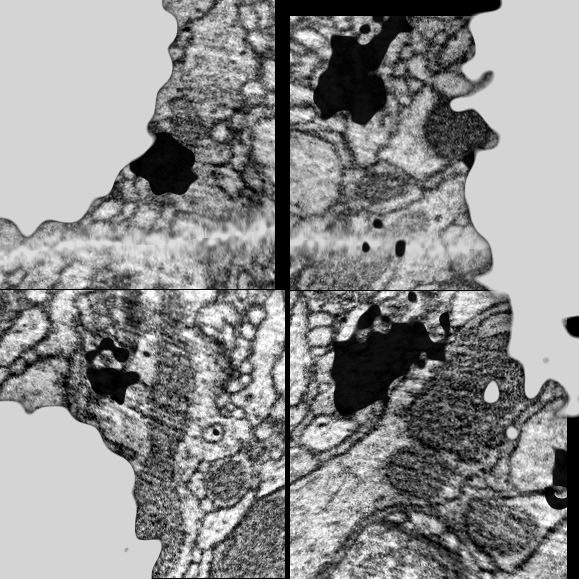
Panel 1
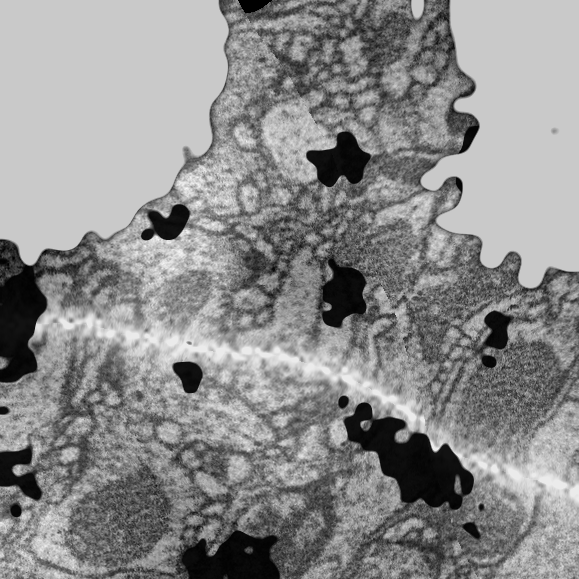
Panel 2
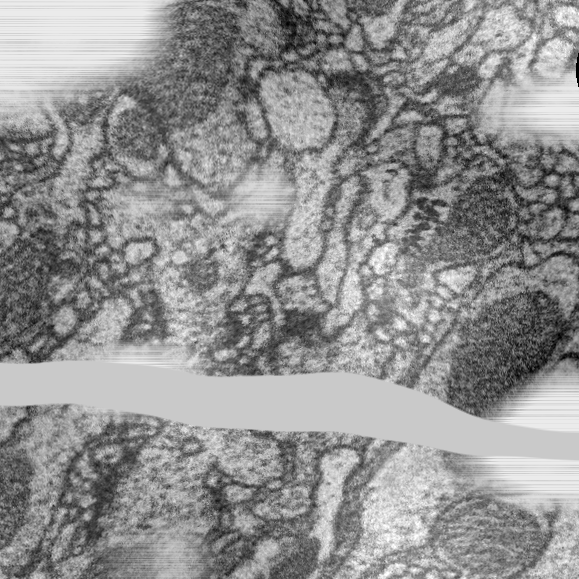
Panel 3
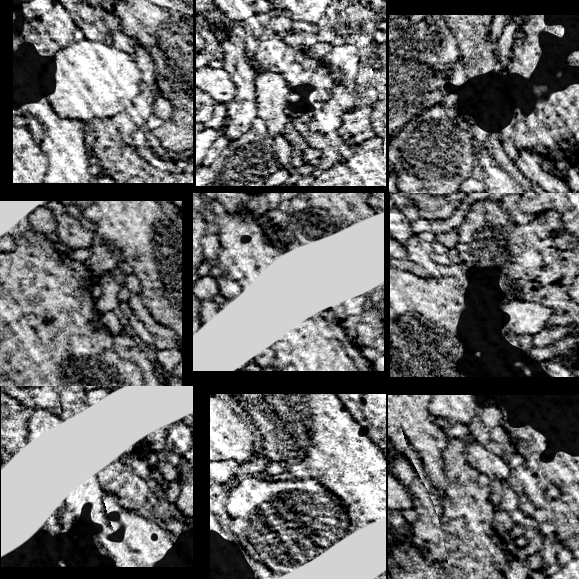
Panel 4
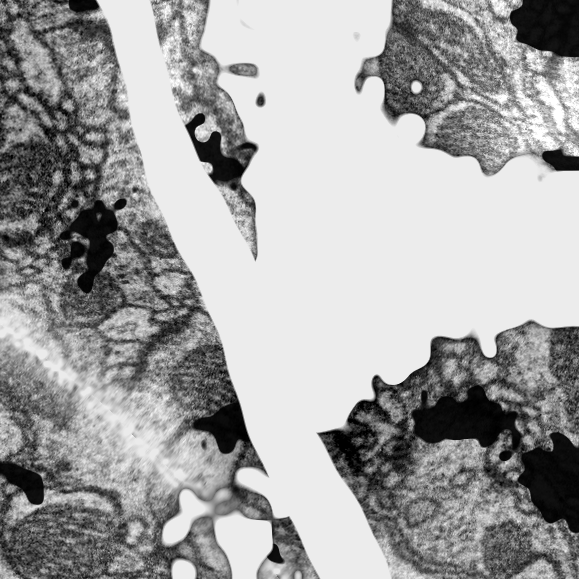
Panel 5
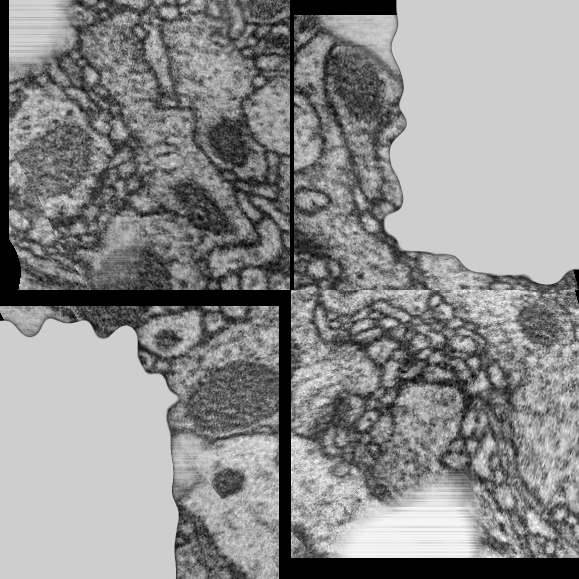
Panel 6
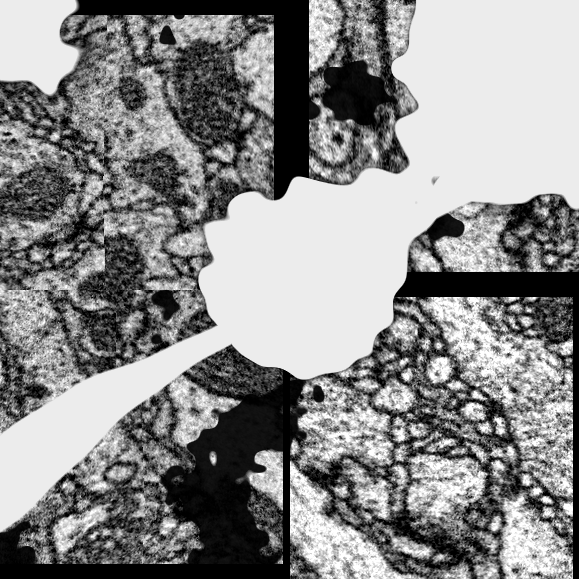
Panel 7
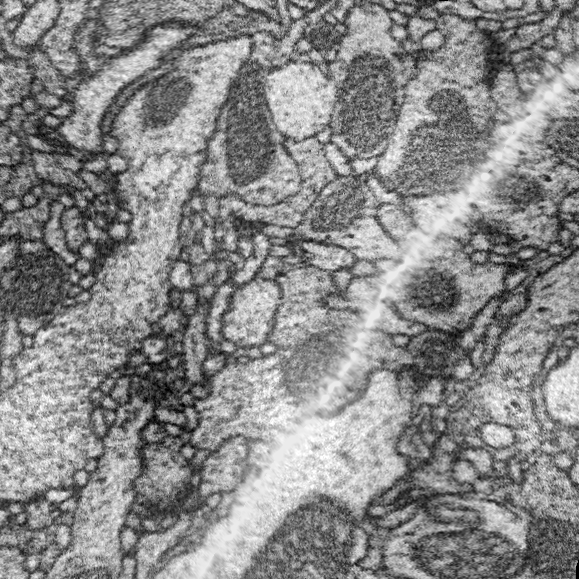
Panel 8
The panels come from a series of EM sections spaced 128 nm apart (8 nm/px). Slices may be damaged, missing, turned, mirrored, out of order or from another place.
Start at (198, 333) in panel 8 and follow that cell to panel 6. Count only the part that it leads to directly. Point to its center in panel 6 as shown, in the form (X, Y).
(380, 348)

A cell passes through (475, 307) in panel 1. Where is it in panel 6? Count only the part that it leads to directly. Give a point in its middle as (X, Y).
(173, 335)

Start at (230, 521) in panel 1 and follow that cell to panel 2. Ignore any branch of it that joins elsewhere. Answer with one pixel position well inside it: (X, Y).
(216, 507)

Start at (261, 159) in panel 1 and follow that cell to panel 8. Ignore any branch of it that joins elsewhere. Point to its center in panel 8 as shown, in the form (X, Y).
(302, 99)

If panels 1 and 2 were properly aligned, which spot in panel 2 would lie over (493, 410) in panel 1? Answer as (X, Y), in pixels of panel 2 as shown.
(508, 424)

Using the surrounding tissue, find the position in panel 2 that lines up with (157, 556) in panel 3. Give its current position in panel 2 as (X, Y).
(139, 522)

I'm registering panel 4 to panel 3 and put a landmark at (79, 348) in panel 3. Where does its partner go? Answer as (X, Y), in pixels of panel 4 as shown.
(313, 348)

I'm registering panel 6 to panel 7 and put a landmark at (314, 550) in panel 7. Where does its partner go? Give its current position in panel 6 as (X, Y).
(304, 486)

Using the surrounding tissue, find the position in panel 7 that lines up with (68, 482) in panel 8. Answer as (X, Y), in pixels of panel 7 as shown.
(553, 488)

